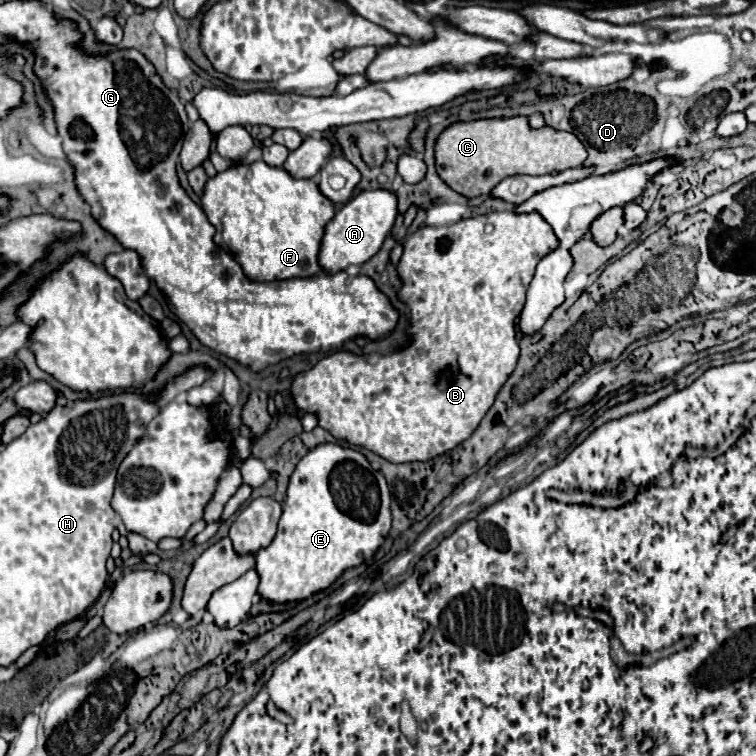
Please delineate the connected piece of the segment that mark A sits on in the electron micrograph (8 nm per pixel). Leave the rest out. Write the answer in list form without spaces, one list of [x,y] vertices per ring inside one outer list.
[[[362,190],[354,198],[350,198],[336,216],[328,222],[326,234],[322,238],[322,250],[318,256],[320,266],[328,274],[336,274],[346,270],[350,264],[364,264],[370,260],[390,234],[398,216],[398,200],[396,194],[390,190]]]

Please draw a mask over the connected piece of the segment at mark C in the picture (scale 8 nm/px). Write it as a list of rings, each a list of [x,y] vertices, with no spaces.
[[[516,116],[516,118],[494,118],[494,120],[474,120],[474,122],[458,122],[450,126],[436,142],[436,170],[440,178],[456,192],[478,198],[482,194],[488,194],[496,184],[500,184],[508,176],[516,174],[552,174],[562,172],[568,168],[578,168],[586,160],[586,148],[578,138],[570,132],[558,132],[550,130],[550,126],[544,126],[542,130],[532,130],[528,126],[528,118]]]

